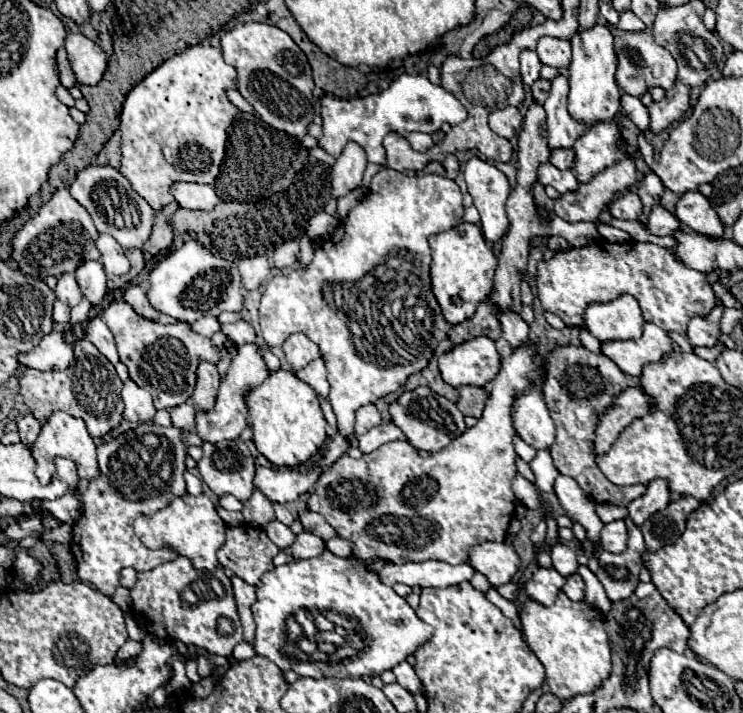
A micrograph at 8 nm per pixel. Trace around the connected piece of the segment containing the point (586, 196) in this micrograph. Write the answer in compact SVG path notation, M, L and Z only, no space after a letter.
M632 158L618 162L596 174L594 184L578 184L578 190L566 192L554 200L554 214L566 222L590 222L598 220L600 212L612 202L612 196L634 186L638 182L638 170Z

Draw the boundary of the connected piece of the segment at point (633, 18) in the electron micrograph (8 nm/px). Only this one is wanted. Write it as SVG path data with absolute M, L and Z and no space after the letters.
M622 12L620 14L620 22L616 26L620 30L630 30L630 32L642 32L642 30L646 30L644 22L634 12Z

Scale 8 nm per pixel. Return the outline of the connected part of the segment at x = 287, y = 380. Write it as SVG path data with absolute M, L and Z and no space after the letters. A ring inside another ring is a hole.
M278 370L272 372L262 386L254 388L250 392L250 398L246 398L246 404L250 406L250 426L254 432L254 444L262 456L266 456L274 466L300 466L308 462L326 442L326 418L322 416L320 404L318 404L318 394L302 380L296 378L294 372L288 370Z

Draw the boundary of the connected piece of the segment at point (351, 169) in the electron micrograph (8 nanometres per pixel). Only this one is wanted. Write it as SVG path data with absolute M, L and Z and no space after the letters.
M350 142L350 146L346 146L346 150L342 150L342 154L336 158L336 164L332 168L332 196L342 198L350 190L358 188L366 164L368 162L364 150L358 144Z

